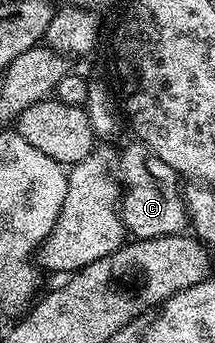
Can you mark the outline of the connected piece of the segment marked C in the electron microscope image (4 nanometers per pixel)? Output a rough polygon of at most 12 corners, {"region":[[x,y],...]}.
{"region":[[148,145],[117,157],[121,224],[152,241],[188,228],[180,178]]}

